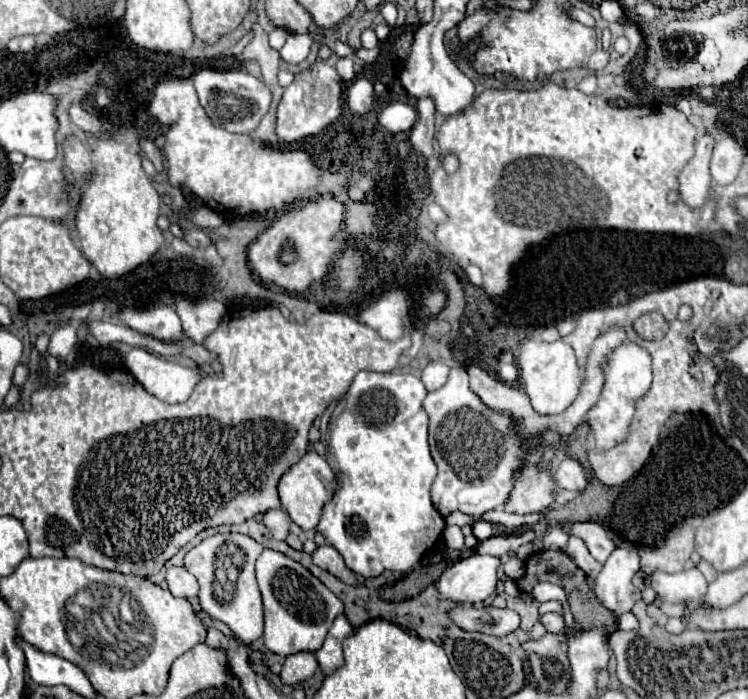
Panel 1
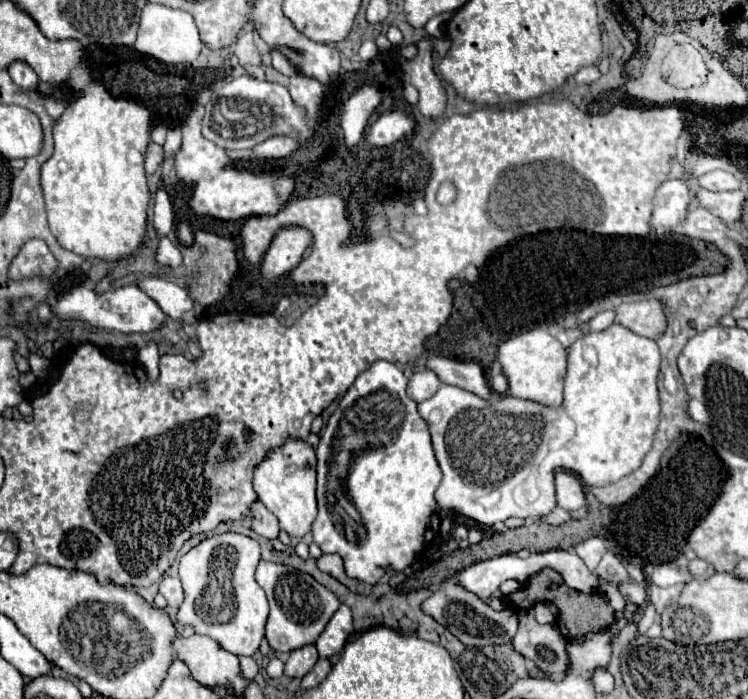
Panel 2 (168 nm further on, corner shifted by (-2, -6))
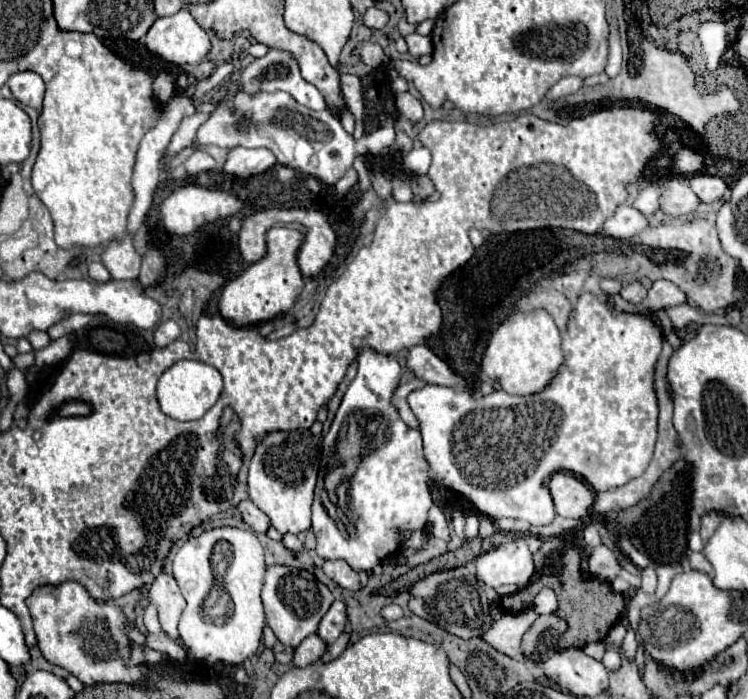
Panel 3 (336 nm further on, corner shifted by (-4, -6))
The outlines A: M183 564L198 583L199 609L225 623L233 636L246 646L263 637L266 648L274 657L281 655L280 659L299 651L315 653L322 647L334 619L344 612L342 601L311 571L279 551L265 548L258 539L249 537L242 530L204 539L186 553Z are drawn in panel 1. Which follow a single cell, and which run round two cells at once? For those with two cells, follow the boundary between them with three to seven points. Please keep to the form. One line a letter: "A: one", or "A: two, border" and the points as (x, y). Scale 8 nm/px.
A: two, border (264, 547), (254, 563), (254, 575), (262, 598), (263, 636)

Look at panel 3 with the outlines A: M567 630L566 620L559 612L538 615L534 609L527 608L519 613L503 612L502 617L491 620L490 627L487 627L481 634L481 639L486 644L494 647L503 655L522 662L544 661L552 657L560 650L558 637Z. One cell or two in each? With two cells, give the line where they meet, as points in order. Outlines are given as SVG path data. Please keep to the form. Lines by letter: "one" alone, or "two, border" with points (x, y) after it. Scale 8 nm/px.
A: two, border (538, 615), (521, 636), (519, 649), (528, 659)

